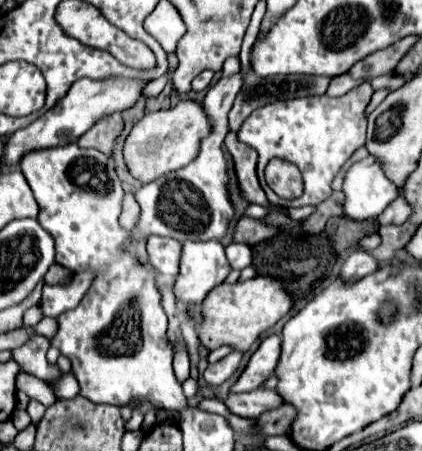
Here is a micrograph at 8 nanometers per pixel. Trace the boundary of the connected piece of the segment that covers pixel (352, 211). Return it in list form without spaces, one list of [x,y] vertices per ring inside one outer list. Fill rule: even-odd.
[[[366,157],[348,169],[344,193],[344,215],[360,221],[378,217],[400,195],[400,189],[384,175],[376,159]]]

